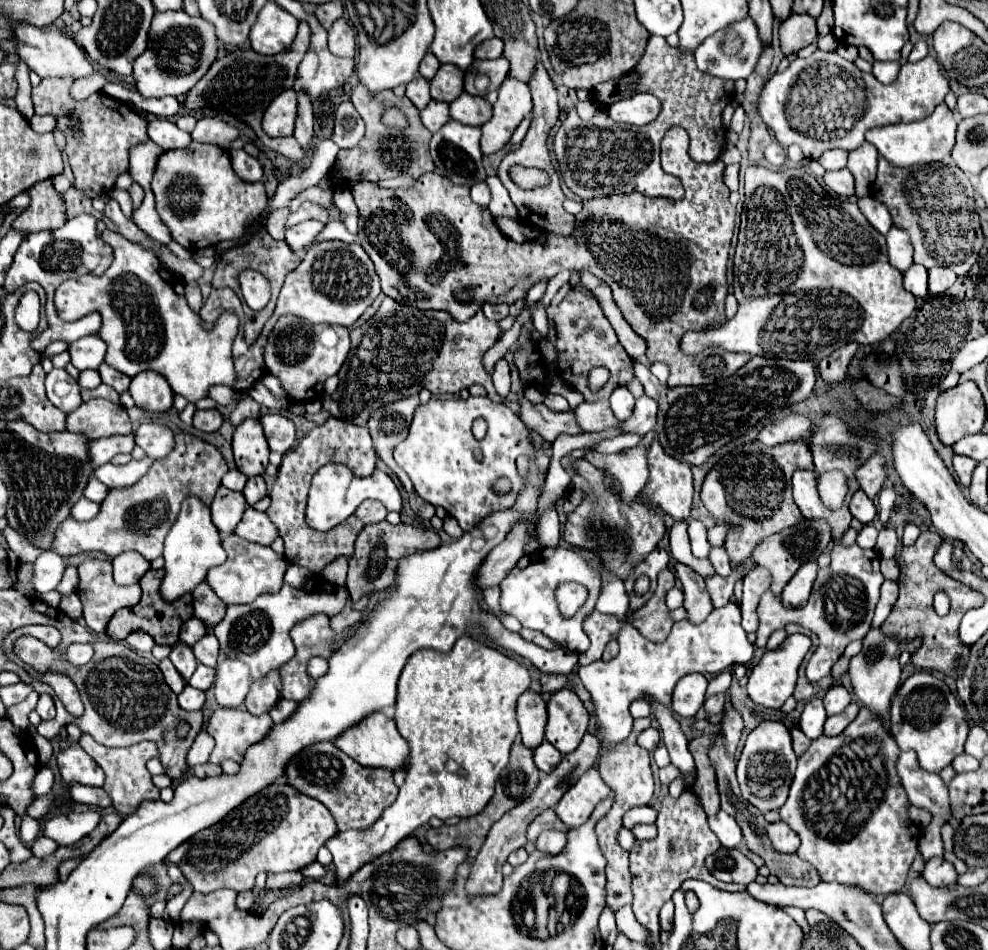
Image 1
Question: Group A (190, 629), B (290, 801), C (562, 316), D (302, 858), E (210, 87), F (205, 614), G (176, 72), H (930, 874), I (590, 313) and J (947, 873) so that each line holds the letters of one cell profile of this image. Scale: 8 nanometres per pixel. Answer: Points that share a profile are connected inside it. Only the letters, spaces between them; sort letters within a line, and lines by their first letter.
A
B D
C I
E
F
G
H J

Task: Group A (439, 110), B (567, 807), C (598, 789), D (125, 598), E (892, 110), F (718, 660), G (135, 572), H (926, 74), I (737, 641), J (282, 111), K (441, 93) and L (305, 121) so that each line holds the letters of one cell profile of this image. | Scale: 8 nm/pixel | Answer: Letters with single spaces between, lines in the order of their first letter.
A
B C
D
E H
F I
G
J
K
L

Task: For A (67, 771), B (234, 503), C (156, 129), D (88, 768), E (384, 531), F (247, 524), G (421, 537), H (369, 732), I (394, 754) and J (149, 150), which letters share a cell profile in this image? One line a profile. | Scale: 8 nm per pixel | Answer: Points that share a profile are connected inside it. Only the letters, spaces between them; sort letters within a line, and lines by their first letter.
A D
B
C
E G
F
H I
J

